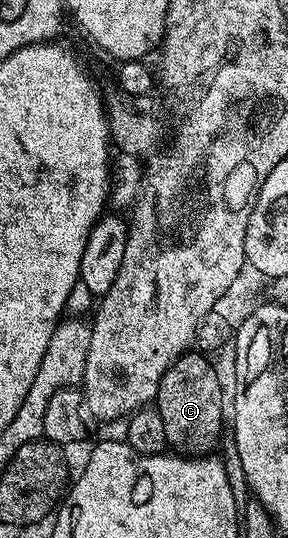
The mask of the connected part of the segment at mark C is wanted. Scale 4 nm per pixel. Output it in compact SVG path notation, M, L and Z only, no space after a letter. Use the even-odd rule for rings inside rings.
M189 350L179 356L162 374L156 391L154 407L162 414L166 425L166 438L177 453L193 458L203 457L220 440L220 431L225 431L222 416L222 389L218 386L212 360L197 350Z

